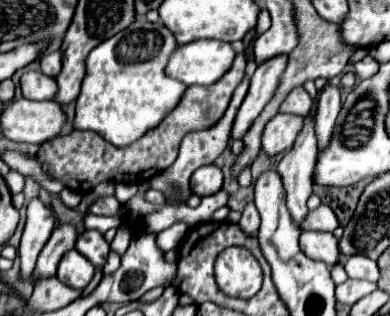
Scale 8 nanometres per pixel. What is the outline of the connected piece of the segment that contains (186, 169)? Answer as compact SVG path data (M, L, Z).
M245 75L243 81L239 83L239 87L235 89L233 99L231 99L231 103L229 103L225 115L221 117L221 121L219 121L215 127L209 127L209 129L203 129L203 131L191 131L191 133L183 139L181 149L179 149L179 157L175 159L175 163L173 163L169 169L165 169L161 175L155 175L155 177L151 179L151 185L153 185L155 189L157 189L159 185L163 185L161 191L169 197L169 193L171 193L171 185L179 185L181 191L183 191L183 193L181 193L181 201L183 201L183 203L187 201L187 197L191 195L191 191L189 191L189 177L193 175L193 171L199 169L199 167L203 167L203 165L213 163L213 161L223 153L223 149L227 147L227 143L229 143L229 133L231 133L231 125L233 125L233 119L235 119L235 113L237 113L241 101L243 101L245 95L247 95L249 81L251 81L249 75Z

